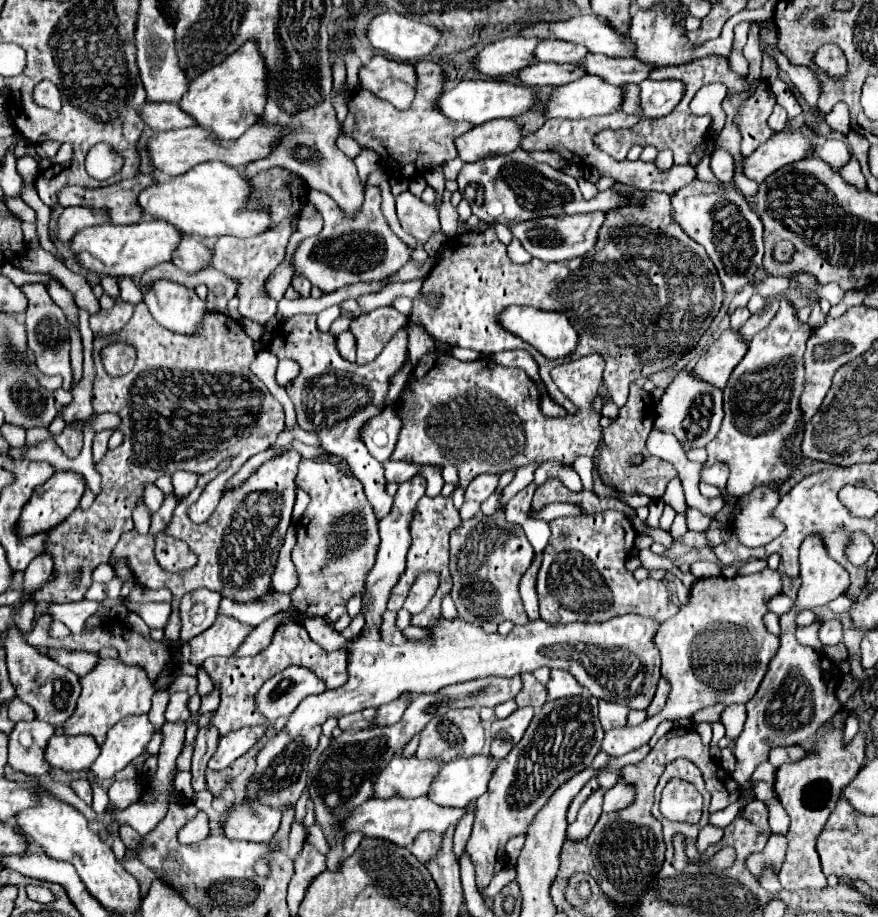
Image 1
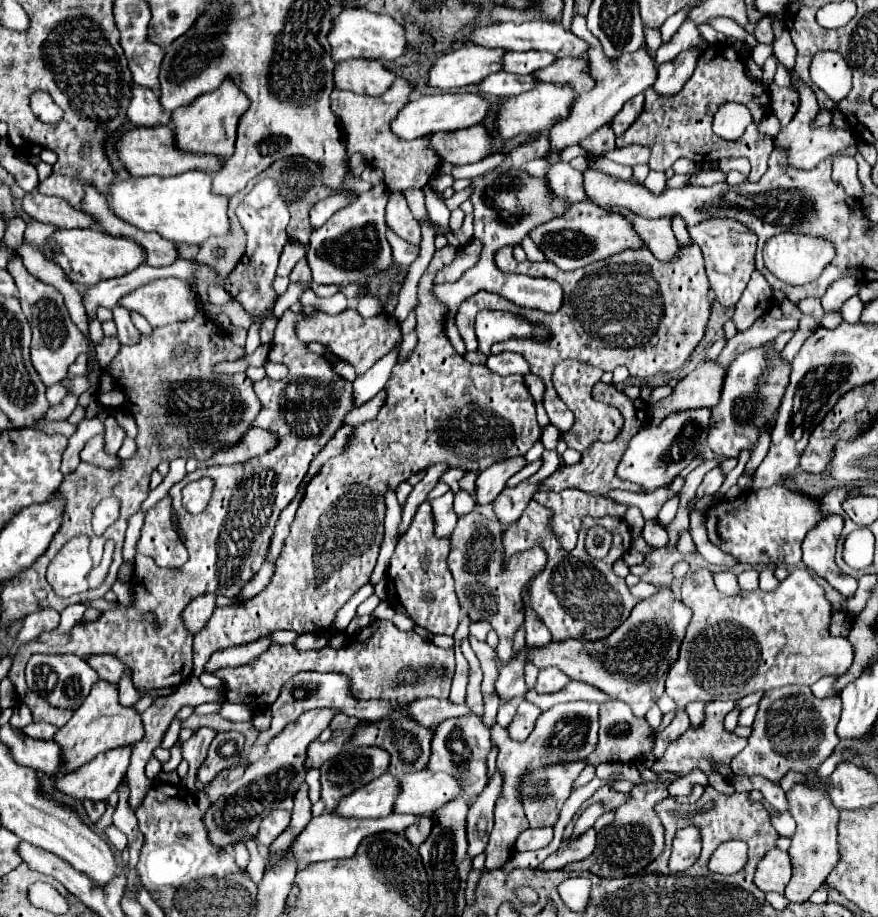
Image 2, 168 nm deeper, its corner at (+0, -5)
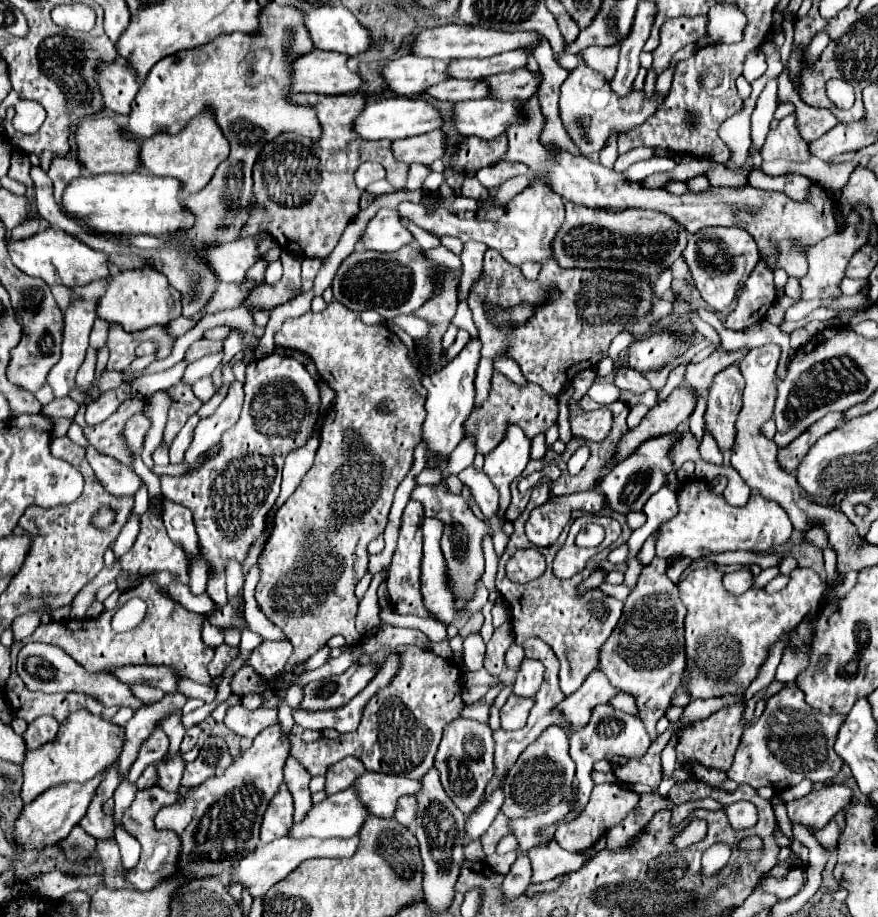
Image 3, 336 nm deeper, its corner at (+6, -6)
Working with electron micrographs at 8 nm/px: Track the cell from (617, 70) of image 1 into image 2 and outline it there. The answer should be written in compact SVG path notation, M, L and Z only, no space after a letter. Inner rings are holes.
M564 57L548 65L548 69L538 69L532 75L536 77L536 81L554 83L554 85L570 85L576 93L586 93L594 85L590 73L586 71L586 65L588 61Z

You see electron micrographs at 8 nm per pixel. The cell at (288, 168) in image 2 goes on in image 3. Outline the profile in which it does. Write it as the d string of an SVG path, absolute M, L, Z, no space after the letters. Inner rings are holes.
M364 92L322 96L322 94L292 94L292 102L312 104L322 124L322 138L312 146L302 146L300 138L278 138L264 146L262 156L254 164L254 196L256 205L248 210L249 219L242 226L238 240L250 238L260 230L268 230L282 250L306 256L326 258L338 244L348 222L359 213L363 194L354 184L354 172L362 162L379 162L386 170L385 179L398 190L406 188L410 166L396 160L392 142L364 140L354 130L354 122L368 104Z

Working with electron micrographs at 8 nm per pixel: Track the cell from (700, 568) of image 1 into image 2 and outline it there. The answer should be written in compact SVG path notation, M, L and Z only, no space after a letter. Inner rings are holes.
M732 571L716 573L716 575L714 575L714 581L716 581L716 589L726 596L734 596L740 593L738 577L736 577L736 573L732 573Z

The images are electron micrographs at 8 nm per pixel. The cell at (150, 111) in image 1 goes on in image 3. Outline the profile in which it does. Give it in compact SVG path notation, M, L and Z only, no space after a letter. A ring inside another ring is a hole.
M116 60L110 66L102 66L98 82L102 86L106 108L114 110L116 114L130 116L132 102L140 90L136 74L124 62Z

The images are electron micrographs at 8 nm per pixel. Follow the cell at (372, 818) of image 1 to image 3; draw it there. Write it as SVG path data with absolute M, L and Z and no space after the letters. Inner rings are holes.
M282 836L268 844L258 844L254 852L250 852L246 858L238 862L238 868L234 870L232 878L234 882L240 882L244 888L250 890L252 896L262 896L270 886L284 880L294 868L298 868L304 860L310 858L350 858L354 856L354 850L358 846L358 836L352 838L292 838Z

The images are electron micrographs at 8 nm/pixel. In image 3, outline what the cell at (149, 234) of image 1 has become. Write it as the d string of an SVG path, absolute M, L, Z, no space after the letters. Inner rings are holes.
M46 228L26 240L10 242L10 258L22 272L44 280L48 286L62 284L68 288L76 288L76 286L86 286L100 278L108 278L110 274L108 272L110 258L104 252L94 250L76 236L70 236L64 230L56 228Z

